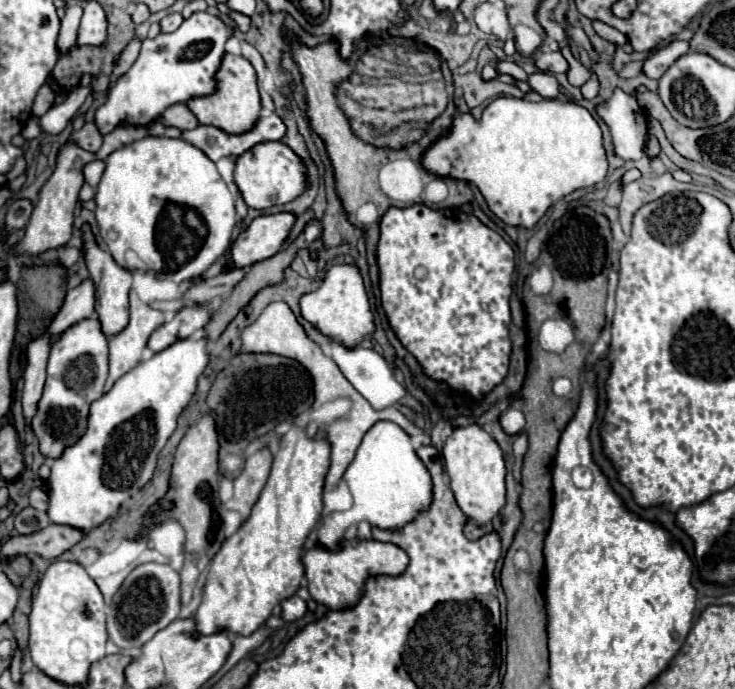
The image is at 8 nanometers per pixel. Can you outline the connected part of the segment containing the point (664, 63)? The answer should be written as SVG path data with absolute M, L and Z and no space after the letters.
M675 40L675 42L669 42L667 46L655 50L643 64L643 74L649 76L649 78L661 78L663 72L683 54L689 52L689 44L687 42L681 42L681 40Z

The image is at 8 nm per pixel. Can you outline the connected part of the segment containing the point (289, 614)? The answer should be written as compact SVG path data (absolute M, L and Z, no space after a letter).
M291 596L287 600L281 602L281 618L285 622L295 622L299 620L303 614L307 612L307 604L305 600L301 600L299 596Z

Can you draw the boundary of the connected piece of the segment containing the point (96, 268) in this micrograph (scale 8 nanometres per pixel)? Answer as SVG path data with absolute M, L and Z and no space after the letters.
M89 224L81 226L81 236L83 236L83 256L85 256L85 264L89 270L89 278L93 278L95 284L95 312L97 318L101 320L103 332L105 334L117 334L119 330L125 328L127 320L129 320L129 288L131 288L131 272L117 266L117 262L111 258L109 252L105 252L97 240L95 234L91 230Z

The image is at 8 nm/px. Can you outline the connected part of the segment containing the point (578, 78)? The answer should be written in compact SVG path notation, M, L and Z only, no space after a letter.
M565 44L561 53L564 58L569 60L569 72L567 72L569 82L571 82L573 86L583 86L583 84L589 80L589 72L587 72L587 70L581 66L581 62L571 54L571 46L569 46L569 44Z

